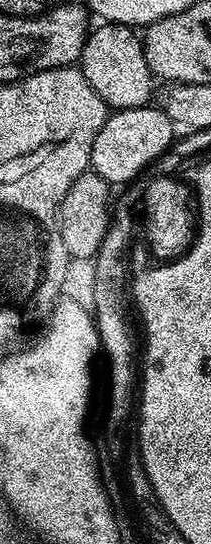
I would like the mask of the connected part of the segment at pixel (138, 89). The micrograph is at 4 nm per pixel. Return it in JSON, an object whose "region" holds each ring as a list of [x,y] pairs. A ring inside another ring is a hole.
{"region":[[[104,22],[97,26],[90,32],[81,51],[81,72],[108,108],[121,110],[146,106],[152,98],[155,79],[147,65],[142,38],[134,28],[122,23]]]}

